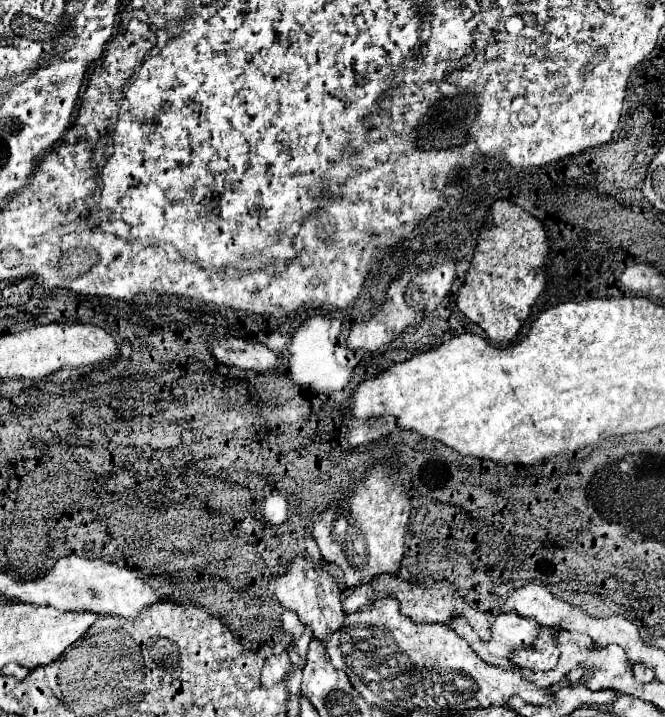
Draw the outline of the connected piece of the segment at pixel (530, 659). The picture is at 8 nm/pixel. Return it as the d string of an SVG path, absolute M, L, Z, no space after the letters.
M544 627L544 631L538 635L534 647L514 651L510 657L532 671L552 671L558 663L558 649L552 633L558 631L558 627Z

